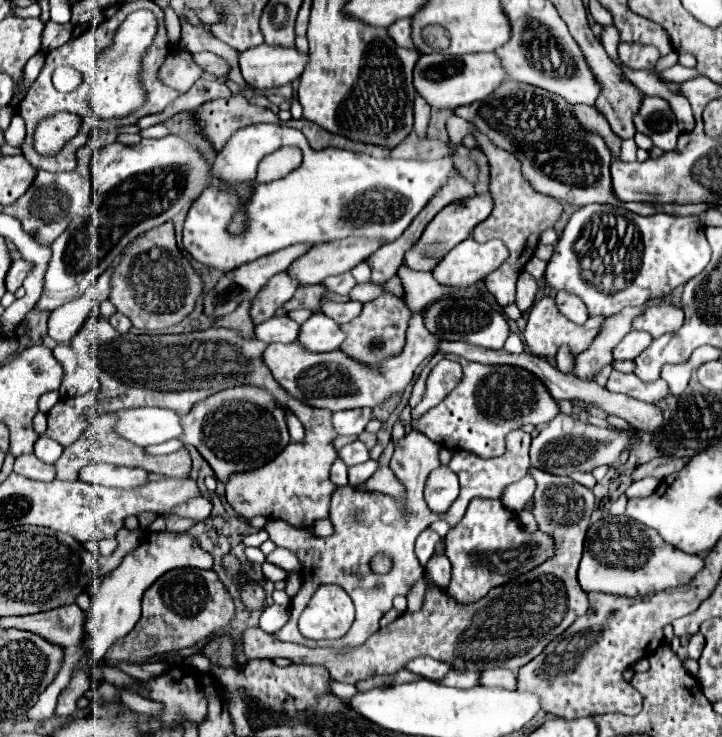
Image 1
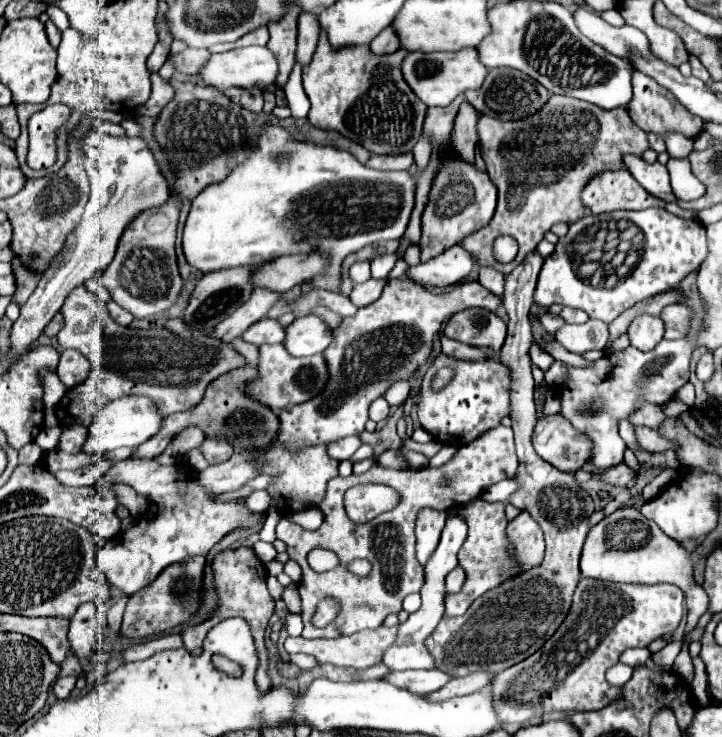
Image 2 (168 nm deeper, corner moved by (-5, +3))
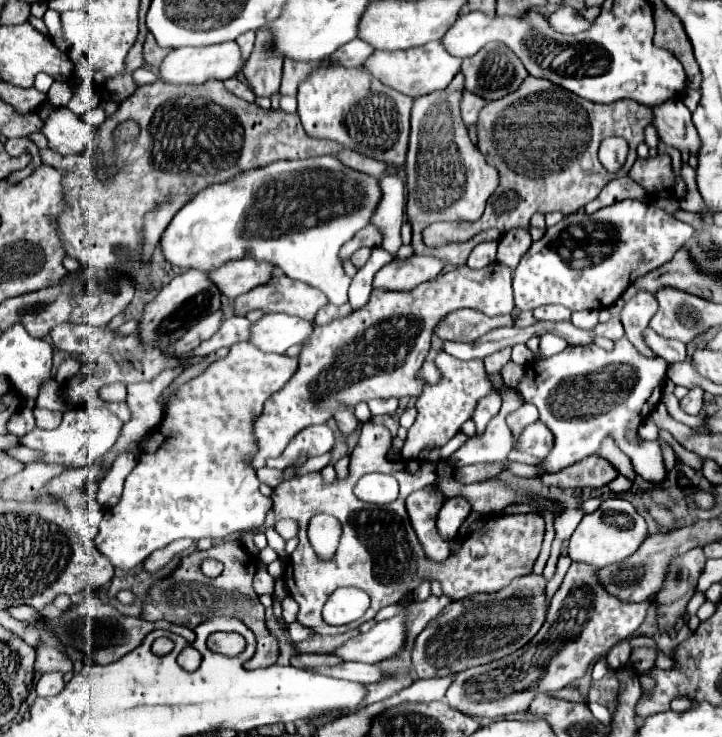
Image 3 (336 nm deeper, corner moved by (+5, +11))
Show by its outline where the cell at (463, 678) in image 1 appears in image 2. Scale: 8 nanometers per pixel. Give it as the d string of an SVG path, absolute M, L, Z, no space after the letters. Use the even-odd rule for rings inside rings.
M428 669L428 671L390 671L388 675L382 677L384 681L400 687L400 689L408 689L410 693L432 693L436 689L440 689L442 685L446 685L450 681L450 675L438 671L438 669Z

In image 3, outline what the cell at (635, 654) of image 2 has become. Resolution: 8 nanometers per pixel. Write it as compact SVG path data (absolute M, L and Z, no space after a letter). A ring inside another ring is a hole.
M628 639L626 641L620 641L618 645L614 645L614 649L610 649L610 653L606 655L606 661L610 663L612 669L620 669L624 663L628 663L630 651L632 651L630 641Z

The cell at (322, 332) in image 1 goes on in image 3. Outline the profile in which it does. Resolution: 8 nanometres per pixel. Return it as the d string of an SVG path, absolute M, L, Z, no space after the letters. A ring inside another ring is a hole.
M268 313L254 323L250 343L264 353L286 353L288 347L304 343L314 331L314 325L302 317L288 313Z

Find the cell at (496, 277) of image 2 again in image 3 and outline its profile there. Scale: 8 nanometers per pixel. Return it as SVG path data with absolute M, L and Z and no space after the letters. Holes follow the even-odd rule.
M496 241L476 245L474 251L472 251L470 257L468 257L468 267L472 267L472 269L482 269L482 267L494 263L494 261L496 261L496 245L498 245Z

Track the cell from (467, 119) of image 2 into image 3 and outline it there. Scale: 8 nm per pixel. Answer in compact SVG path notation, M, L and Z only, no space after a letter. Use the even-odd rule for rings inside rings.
M464 91L462 93L462 101L460 101L460 113L462 113L462 121L466 127L474 125L478 119L480 109L486 105L486 101L482 101L480 97L474 97L474 93Z

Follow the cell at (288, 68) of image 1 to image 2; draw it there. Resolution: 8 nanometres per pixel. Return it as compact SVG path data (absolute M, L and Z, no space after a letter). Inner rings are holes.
M244 47L244 49L232 49L226 53L212 53L210 59L204 63L204 67L198 71L202 85L216 87L220 91L228 87L258 87L264 89L274 83L278 73L276 57L266 47Z

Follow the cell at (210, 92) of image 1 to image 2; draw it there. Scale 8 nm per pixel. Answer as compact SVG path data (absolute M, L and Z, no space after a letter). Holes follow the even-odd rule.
M232 87L232 89L226 89L224 95L230 97L234 103L242 105L248 111L254 111L254 113L260 113L262 111L262 91L256 89L256 87L252 87L252 89Z

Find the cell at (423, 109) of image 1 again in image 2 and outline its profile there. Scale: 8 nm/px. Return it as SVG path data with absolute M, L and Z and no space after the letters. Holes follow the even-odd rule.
M420 137L420 141L416 143L416 147L412 149L414 155L414 165L418 169L418 173L422 173L430 161L430 153L432 153L432 141L428 137Z

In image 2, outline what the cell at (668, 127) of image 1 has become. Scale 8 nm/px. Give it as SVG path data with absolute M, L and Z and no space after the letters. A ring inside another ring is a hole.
M670 133L664 137L666 141L666 149L668 149L668 155L670 157L676 157L676 159L684 159L688 157L688 153L692 151L692 139L680 135L680 133Z

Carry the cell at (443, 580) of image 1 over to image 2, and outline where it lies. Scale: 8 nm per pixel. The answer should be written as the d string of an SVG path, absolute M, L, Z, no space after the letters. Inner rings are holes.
M456 567L448 573L446 577L446 593L454 593L454 591L460 591L464 585L464 569L462 567Z

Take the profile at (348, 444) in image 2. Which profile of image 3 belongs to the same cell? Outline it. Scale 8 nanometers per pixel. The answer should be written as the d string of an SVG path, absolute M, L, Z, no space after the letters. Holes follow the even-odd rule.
M312 425L310 429L302 429L302 433L298 433L298 437L290 441L290 445L284 449L280 457L268 459L266 467L286 469L298 459L300 451L306 451L310 457L316 457L316 455L332 451L334 443L336 443L334 431L328 425Z

